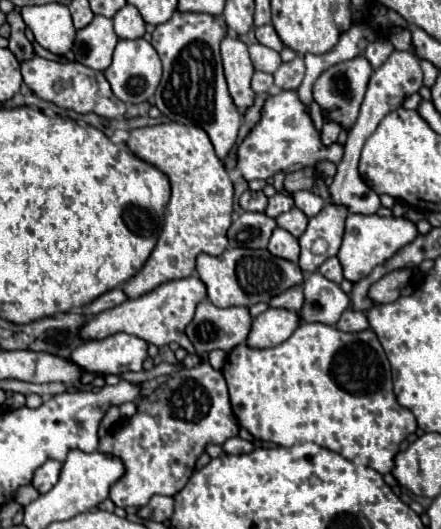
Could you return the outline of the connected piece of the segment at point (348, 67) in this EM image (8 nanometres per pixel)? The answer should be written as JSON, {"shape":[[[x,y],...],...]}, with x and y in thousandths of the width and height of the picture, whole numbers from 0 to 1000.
{"shape":[[[810,106],[805,113],[791,113],[778,121],[760,121],[719,147],[719,155],[710,163],[710,185],[723,193],[732,212],[746,212],[751,227],[773,231],[778,242],[796,242],[814,219],[814,200],[823,193],[841,136],[846,136],[846,129],[823,106]]]}

